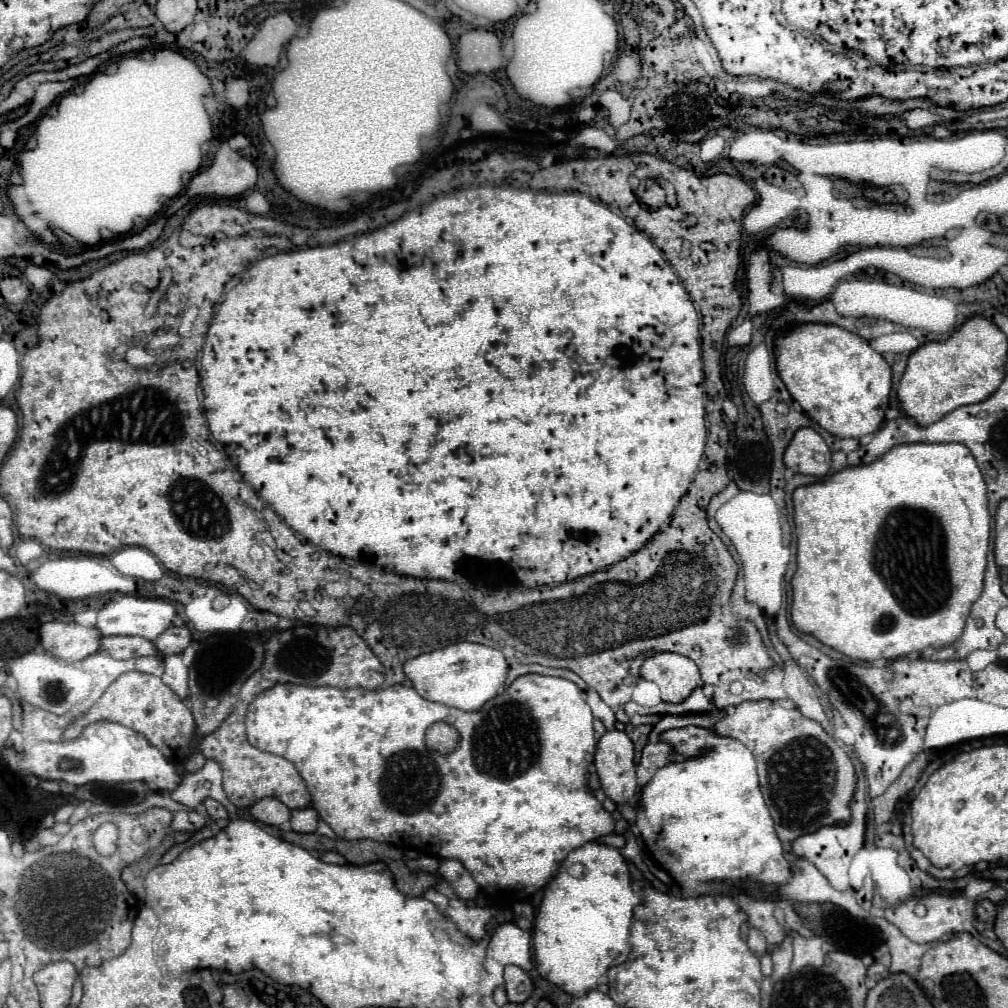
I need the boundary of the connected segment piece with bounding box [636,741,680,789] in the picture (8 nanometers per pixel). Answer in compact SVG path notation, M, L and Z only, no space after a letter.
M648 743L644 749L642 749L642 757L640 757L640 763L636 767L636 775L638 775L638 789L644 787L652 775L656 773L656 769L660 769L662 765L670 763L670 761L676 761L680 759L680 755L676 755L672 751L672 747L668 747L668 743Z

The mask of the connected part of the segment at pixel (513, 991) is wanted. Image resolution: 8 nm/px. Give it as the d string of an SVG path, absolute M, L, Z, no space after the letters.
M508 965L504 969L506 979L506 993L512 1003L524 1003L532 993L532 981L530 977L516 965Z

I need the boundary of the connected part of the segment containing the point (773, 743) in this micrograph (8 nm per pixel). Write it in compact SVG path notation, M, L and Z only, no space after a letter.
M744 701L744 703L740 703L732 713L722 715L714 729L716 729L718 735L728 735L728 737L734 737L734 739L742 741L742 743L754 753L754 757L756 757L756 761L758 761L758 775L760 775L760 789L762 789L762 795L764 795L764 799L766 799L766 803L768 803L768 809L770 809L770 815L772 815L772 819L774 819L774 823L776 823L776 833L780 835L780 839L784 839L784 843L794 841L796 837L804 835L804 831L816 831L816 827L822 827L822 825L828 825L828 823L848 823L848 819L850 819L850 807L848 807L848 803L852 801L852 795L854 795L854 789L856 789L854 767L852 767L850 757L844 753L844 749L822 729L820 723L816 723L816 721L812 721L812 719L806 719L804 715L800 715L800 711L796 711L796 709L786 709L786 707L782 707L782 705L774 703L774 701Z

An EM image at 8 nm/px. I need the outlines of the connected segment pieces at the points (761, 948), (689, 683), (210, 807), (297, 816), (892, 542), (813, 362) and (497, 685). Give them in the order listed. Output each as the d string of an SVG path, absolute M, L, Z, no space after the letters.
M750 929L750 933L748 933L748 947L750 947L750 951L752 951L754 955L758 955L758 957L762 957L762 955L768 953L766 939L764 939L764 935L762 935L758 929Z
M656 653L644 661L640 675L660 687L666 703L684 701L700 685L698 665L678 653Z
M206 799L206 801L204 801L204 809L206 809L206 813L208 813L212 819L228 819L226 807L220 805L220 803L214 801L214 799Z
M312 807L308 811L292 811L292 829L298 833L314 833L319 821L319 816Z
M910 443L896 445L892 451L882 455L876 463L864 467L848 467L826 481L798 487L794 491L794 523L798 535L798 569L792 579L792 621L800 633L816 637L820 643L844 653L856 661L874 663L878 659L894 661L910 653L922 653L926 647L946 647L952 645L964 629L966 617L972 603L980 597L984 585L986 553L990 541L990 513L986 483L978 469L976 459L962 443Z
M798 325L776 339L776 367L792 399L830 435L860 439L880 427L890 401L892 371L862 337L832 325Z
M462 641L456 645L448 645L444 649L408 659L408 663L404 663L404 673L422 697L432 699L436 703L444 703L446 707L454 707L454 709L478 711L486 701L496 697L500 689L505 686L508 665L500 649Z

